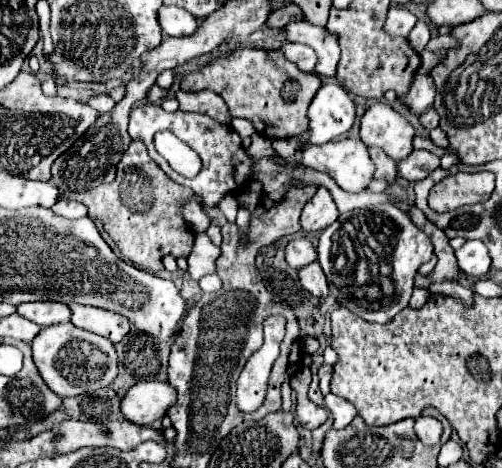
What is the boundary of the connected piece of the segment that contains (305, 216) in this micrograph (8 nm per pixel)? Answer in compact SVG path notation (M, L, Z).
M317 187L317 193L313 195L313 199L307 201L307 205L303 207L301 227L307 233L317 233L329 227L337 217L339 213L337 213L331 193L325 187Z

